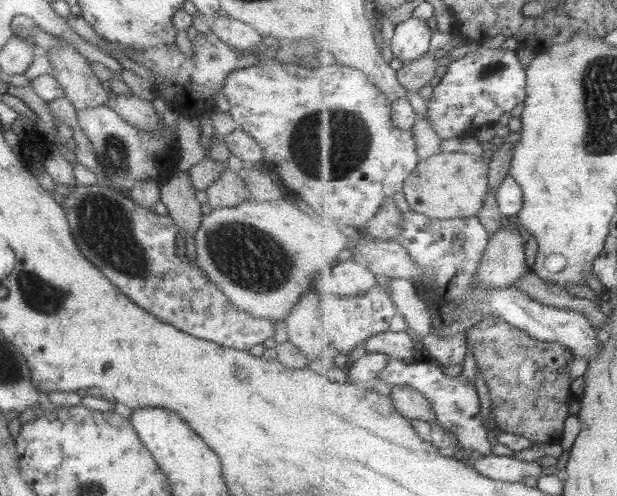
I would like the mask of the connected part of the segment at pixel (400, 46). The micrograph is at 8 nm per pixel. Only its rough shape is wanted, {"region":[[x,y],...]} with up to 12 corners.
{"region":[[427,19],[396,28],[392,46],[404,63],[432,50],[436,31]]}

